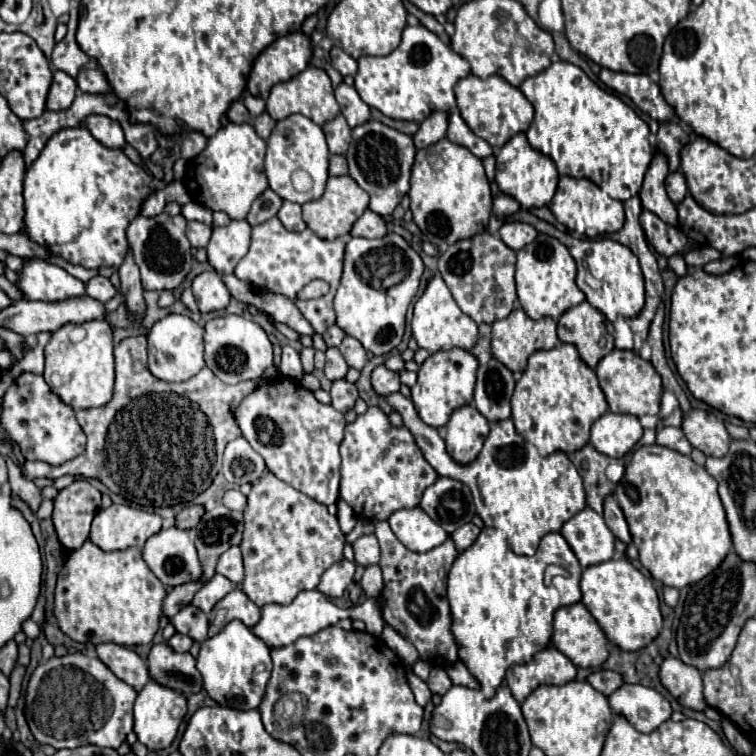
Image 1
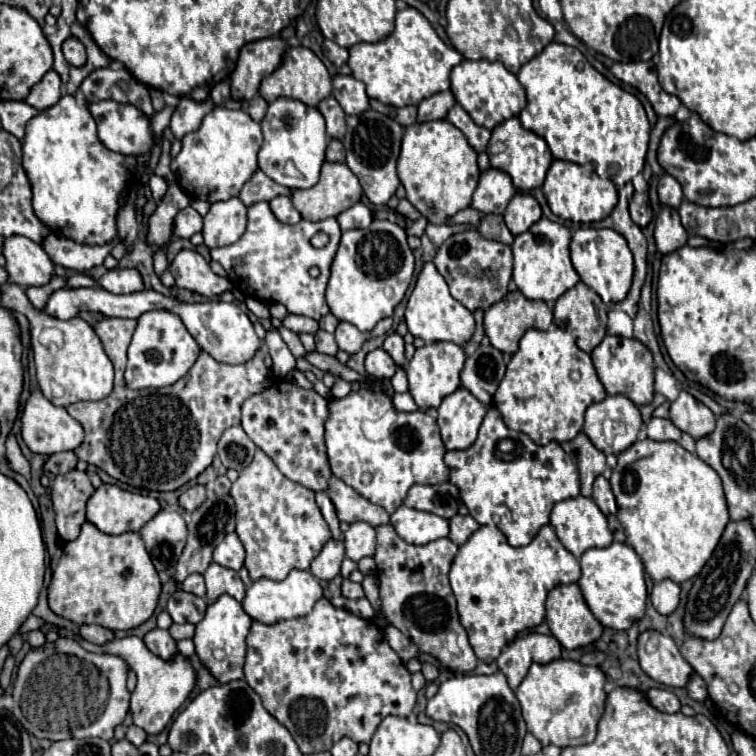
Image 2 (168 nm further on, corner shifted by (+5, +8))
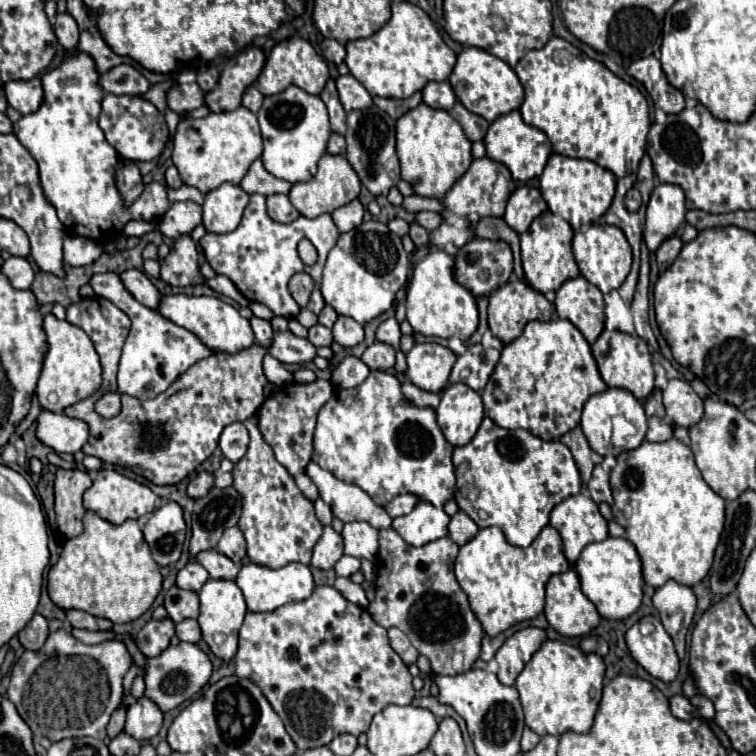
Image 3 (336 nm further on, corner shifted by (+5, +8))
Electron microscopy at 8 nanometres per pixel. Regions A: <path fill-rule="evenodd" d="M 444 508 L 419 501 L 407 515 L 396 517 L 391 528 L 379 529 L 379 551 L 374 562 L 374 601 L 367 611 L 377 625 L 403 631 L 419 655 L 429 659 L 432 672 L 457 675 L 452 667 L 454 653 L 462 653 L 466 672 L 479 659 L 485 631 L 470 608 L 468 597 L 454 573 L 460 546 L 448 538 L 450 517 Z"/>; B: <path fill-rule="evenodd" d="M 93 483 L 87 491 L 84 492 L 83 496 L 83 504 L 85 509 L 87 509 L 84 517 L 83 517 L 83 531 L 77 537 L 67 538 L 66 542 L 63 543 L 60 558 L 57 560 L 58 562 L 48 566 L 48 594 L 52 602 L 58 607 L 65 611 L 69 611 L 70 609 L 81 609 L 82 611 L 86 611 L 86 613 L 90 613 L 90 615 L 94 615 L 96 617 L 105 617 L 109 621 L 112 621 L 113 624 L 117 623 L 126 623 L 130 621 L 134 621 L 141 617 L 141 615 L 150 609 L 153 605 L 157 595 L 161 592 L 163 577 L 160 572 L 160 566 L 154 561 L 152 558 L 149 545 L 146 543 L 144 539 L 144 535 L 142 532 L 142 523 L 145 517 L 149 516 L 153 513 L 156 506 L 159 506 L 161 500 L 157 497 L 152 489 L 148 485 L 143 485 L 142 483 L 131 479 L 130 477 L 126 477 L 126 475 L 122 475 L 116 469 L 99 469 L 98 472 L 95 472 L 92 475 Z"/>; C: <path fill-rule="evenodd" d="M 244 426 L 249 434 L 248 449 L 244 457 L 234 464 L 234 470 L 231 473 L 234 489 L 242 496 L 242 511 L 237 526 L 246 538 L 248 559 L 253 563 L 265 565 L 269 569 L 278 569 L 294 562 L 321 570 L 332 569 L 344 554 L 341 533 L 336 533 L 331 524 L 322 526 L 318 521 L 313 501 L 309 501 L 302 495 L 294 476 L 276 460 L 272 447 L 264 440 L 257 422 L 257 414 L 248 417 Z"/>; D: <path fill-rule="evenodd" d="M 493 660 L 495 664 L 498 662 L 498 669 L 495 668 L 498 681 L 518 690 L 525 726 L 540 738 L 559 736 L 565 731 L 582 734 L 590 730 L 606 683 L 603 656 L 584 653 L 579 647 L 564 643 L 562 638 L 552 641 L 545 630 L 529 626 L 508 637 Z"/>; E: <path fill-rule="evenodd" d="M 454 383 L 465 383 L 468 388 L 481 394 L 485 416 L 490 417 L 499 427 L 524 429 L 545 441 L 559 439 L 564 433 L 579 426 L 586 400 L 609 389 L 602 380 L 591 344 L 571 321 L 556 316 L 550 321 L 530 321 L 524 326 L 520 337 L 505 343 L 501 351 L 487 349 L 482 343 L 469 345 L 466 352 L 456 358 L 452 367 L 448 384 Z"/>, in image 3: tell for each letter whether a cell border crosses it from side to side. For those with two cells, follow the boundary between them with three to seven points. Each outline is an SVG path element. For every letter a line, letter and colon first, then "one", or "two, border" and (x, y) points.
A: two, border (390, 528), (393, 528), (409, 544), (414, 546), (422, 546), (426, 542), (446, 536)
B: two, border (87, 510), (94, 511), (114, 524), (120, 524), (127, 519), (138, 519), (140, 521)
C: two, border (323, 526), (320, 536), (313, 545), (310, 557), (311, 565)
D: two, border (547, 638), (525, 663), (515, 678), (515, 685)
E: two, border (500, 351), (497, 362), (481, 393)

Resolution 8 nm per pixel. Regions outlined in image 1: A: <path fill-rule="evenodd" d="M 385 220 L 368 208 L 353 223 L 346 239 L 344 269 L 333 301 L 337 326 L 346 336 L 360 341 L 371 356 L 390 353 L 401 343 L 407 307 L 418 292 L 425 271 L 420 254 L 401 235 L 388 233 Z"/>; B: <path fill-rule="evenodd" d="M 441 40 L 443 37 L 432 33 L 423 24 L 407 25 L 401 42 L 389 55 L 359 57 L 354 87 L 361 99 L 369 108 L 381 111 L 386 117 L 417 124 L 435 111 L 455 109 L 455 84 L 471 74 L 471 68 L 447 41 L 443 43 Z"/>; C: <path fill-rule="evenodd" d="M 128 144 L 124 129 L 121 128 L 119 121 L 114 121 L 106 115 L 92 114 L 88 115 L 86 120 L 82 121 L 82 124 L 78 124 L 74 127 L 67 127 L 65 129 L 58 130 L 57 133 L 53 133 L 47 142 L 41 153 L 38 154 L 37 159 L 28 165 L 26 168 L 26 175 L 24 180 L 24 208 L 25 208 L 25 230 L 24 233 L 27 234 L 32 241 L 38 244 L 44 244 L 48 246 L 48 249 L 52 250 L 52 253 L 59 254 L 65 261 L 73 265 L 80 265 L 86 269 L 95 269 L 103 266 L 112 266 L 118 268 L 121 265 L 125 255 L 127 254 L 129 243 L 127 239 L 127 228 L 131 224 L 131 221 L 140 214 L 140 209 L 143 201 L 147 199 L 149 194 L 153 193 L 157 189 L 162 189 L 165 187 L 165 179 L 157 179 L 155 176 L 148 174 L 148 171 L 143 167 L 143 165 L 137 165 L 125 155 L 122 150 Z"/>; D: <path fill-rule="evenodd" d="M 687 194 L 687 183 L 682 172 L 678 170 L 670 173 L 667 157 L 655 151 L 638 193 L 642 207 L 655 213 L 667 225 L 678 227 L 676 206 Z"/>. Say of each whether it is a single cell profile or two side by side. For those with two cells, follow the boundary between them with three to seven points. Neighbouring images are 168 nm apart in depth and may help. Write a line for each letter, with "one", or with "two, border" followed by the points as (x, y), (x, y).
A: two, border (387, 231), (383, 236), (376, 238), (348, 237)
B: one
C: two, border (82, 124), (106, 147), (121, 149)
D: two, border (670, 174), (665, 178), (665, 189), (668, 199), (675, 206)

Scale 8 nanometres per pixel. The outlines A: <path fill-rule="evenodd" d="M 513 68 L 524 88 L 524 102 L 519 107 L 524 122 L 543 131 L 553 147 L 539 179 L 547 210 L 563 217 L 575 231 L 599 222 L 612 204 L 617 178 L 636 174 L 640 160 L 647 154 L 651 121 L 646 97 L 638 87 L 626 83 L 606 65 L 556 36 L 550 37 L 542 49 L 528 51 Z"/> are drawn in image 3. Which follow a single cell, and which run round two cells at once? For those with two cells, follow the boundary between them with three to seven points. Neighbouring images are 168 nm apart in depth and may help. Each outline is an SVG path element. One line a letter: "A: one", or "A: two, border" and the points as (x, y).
A: two, border (553, 152), (565, 156), (593, 160), (609, 169), (617, 177)

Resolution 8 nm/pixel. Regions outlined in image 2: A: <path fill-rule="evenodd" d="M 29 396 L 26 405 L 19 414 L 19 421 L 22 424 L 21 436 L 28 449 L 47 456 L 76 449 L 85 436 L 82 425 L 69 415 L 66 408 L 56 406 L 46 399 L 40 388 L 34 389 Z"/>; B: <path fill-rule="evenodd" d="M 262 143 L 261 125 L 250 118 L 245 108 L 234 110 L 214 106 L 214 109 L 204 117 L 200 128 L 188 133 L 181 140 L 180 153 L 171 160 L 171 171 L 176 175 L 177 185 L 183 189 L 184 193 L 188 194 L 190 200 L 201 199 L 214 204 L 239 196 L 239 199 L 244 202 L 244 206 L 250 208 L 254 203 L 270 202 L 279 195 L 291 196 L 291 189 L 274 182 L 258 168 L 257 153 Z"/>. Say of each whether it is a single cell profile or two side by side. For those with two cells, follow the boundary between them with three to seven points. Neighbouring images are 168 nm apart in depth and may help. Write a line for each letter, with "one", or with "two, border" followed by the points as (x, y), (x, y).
A: one
B: two, border (258, 168), (241, 187), (239, 195)

